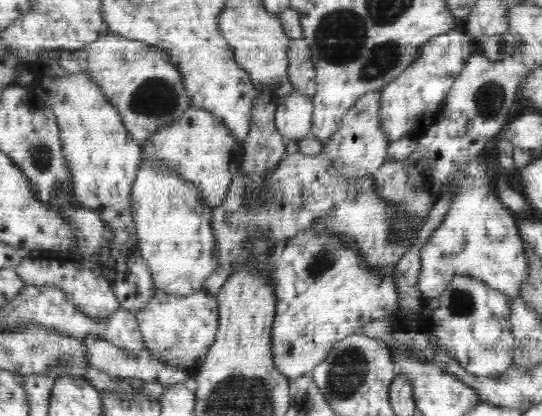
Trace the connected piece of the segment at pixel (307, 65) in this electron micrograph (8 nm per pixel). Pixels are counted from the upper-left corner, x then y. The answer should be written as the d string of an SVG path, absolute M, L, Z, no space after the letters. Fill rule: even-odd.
M292 39L289 48L291 50L290 62L287 66L289 81L295 91L312 97L317 92L317 83L315 83L316 74L309 45L302 39Z

